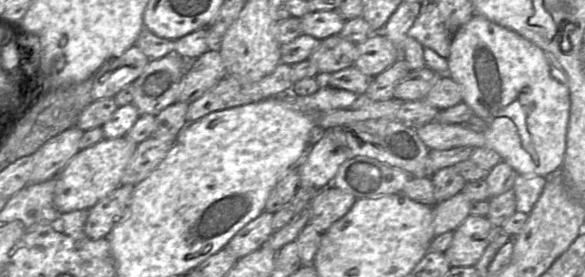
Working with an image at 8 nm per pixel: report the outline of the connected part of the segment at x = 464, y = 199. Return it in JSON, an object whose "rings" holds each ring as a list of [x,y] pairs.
{"rings":[[[462,191],[437,203],[433,207],[434,235],[454,231],[470,215],[470,204],[471,200]]]}

